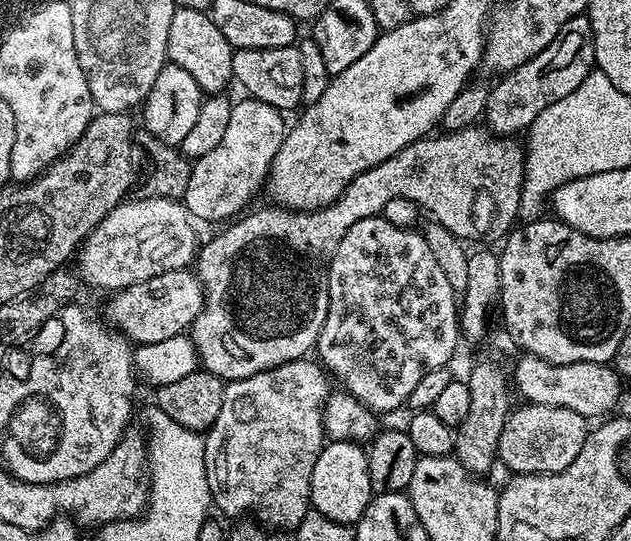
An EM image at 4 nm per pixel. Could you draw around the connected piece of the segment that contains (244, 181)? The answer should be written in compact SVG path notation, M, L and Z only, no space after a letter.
M244 96L242 100L236 100L231 106L229 128L225 130L221 143L217 143L209 155L194 158L189 187L182 198L192 218L226 222L242 214L254 199L255 192L264 188L273 159L283 142L284 114L255 97Z

